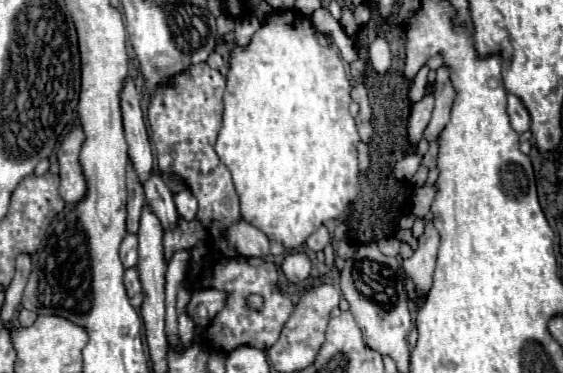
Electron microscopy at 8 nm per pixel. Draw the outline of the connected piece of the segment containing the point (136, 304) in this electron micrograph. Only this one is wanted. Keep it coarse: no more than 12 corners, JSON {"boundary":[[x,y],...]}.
{"boundary":[[126,269],[124,285],[130,305],[140,309],[142,285],[136,269]]}

